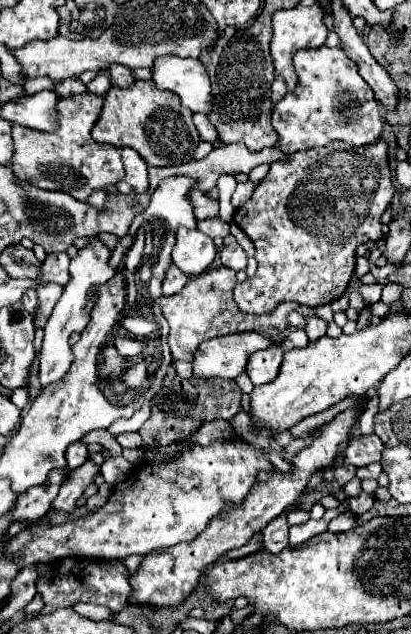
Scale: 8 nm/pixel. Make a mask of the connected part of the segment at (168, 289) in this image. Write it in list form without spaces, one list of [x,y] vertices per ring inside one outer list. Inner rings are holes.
[[[171,264],[169,270],[167,270],[167,274],[165,274],[165,280],[163,280],[163,294],[165,296],[177,294],[187,284],[187,280],[189,278],[175,264]]]

